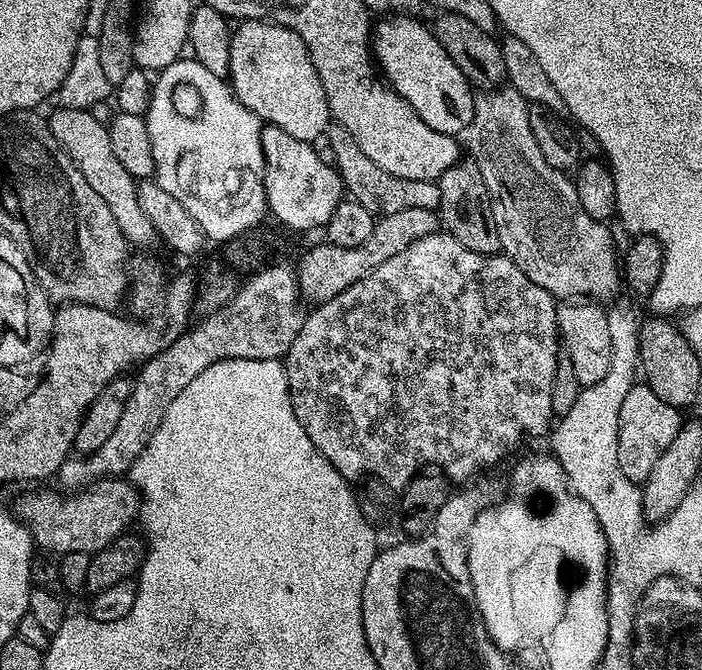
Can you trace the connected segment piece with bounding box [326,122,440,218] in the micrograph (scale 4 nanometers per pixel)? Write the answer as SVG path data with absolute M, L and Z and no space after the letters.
M335 122L329 123L326 133L328 148L332 151L331 163L340 173L343 191L353 201L360 203L375 218L395 214L397 210L430 210L436 212L440 206L440 185L435 180L415 180L414 178L398 178L382 166L370 162L366 154L362 154L362 146L354 142L354 134L346 130L346 126Z

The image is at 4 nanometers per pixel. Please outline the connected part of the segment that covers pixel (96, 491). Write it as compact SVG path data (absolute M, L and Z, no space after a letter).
M101 478L83 490L71 494L60 492L32 492L21 498L18 511L19 519L32 533L35 543L49 554L98 553L125 535L127 528L124 527L138 516L137 489L124 478Z

